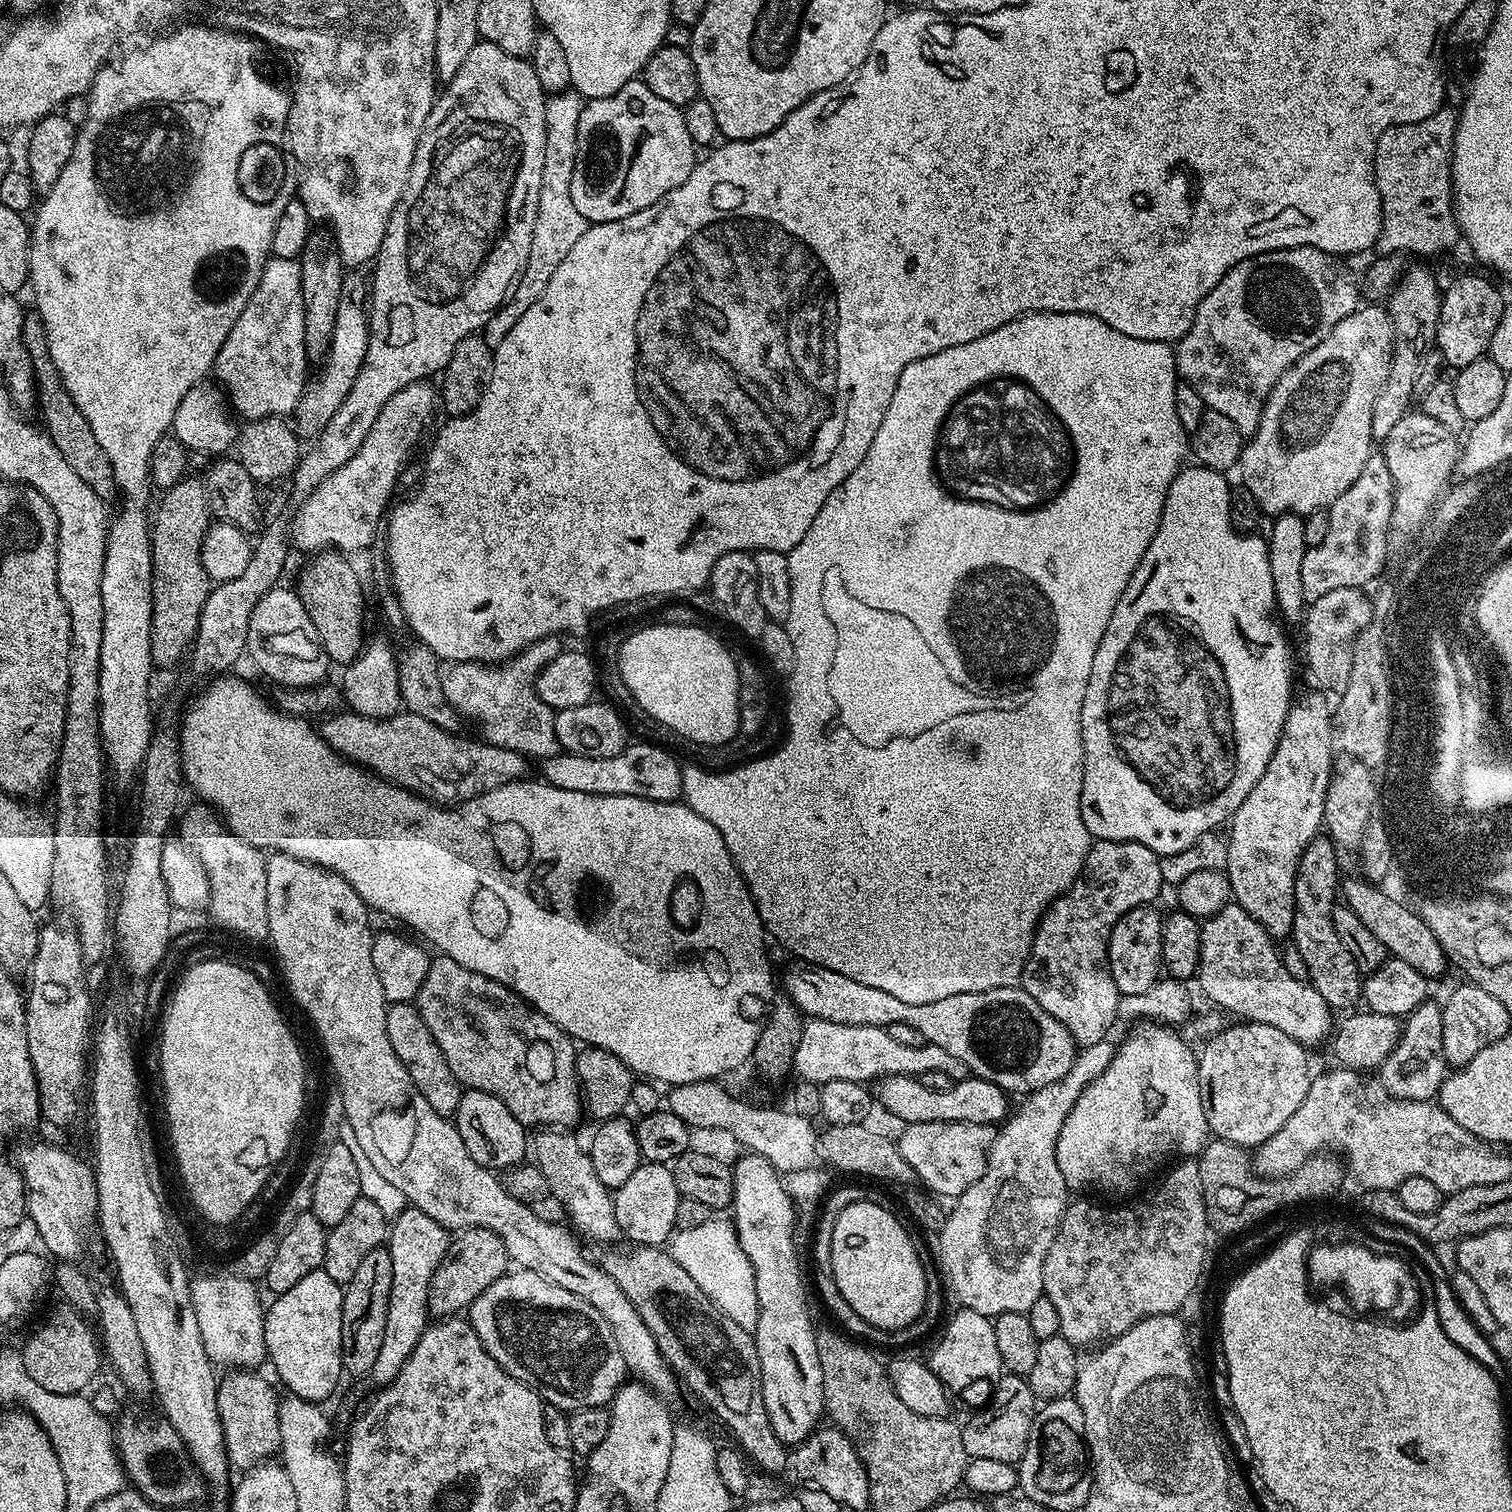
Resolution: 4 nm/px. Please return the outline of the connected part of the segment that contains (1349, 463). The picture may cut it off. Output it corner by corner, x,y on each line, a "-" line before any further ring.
1368,302
1351,312
1314,350
1310,350
1298,362
1294,362
1278,378
1270,390
1268,400
1258,422
1258,430
1247,437
1238,463
1239,479
1254,494
1261,513
1275,518
1292,512
1296,516
1309,516
1312,512
1331,508
1334,501
1342,498
1350,486
1362,474
1366,458
1374,455
1372,415
1374,398
1384,388
1390,374
1392,361
1392,320
1387,307

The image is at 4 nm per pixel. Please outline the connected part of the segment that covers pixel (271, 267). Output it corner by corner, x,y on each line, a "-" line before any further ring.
272,256
266,262
262,278
246,302
246,310
238,314
234,330
222,342
214,365
214,376
226,393
231,407
244,415
245,421
265,420
271,416
288,418
295,413
296,403
304,393
310,365
304,349
304,307
302,306
302,270
299,260

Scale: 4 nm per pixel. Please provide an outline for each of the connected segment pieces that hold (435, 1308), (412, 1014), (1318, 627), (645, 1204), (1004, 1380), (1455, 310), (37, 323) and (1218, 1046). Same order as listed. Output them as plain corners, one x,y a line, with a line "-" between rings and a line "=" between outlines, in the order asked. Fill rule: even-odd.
466,1228
457,1231
451,1237
448,1253
442,1258
430,1282
429,1313
436,1318
452,1318
463,1313
474,1302
474,1298
482,1294
482,1290
498,1282
498,1278
507,1276
509,1271
508,1251
494,1230
=
415,1003
391,1005
386,1014
386,1034
390,1038
390,1046
394,1046
394,1054
406,1066
414,1086
434,1106
438,1114
451,1117
456,1111
462,1095
462,1085
450,1074
450,1066
446,1066
446,1058
442,1050
438,1050
438,1042
434,1042
434,1034
430,1034
430,1026
422,1022
422,1014
=
1343,587
1322,594
1321,598
1309,603
1302,621
1306,632
1306,664
1316,682
1315,687
1322,692
1339,696
1344,693
1350,680
1353,661
1353,637
1350,630
1360,632
1368,628
1374,620
1371,597
1361,588
=
641,1162
638,1170
622,1182
622,1186
614,1192
614,1214
618,1218
618,1226
625,1237
632,1239
636,1246
664,1246
669,1243
670,1237
677,1231
675,1214
681,1198
678,1186
674,1186
674,1174
667,1164
650,1164
=
1004,1374
995,1381
992,1401
981,1412
976,1412
968,1421
963,1421
960,1433
962,1446
966,1446
969,1458
994,1458
997,1462
1019,1465
1030,1442
1030,1430
1038,1411
1038,1401
1030,1390
1027,1379
=
1460,276
1449,288
1443,289
1435,347
1438,352
1440,348
1452,370
1470,366
1470,362
1481,359
1487,353
1505,303
1505,297
1500,297
1499,290
1484,276
=
35,314
24,317
24,345
30,354
30,362
36,379
36,404
44,418
43,431
48,433
54,446
58,446
58,454
66,458
70,470
74,470
74,474
78,474
78,478
82,478
82,482
86,482
86,486
90,486
90,490
94,490
94,494
98,494
101,500
111,501
112,492
114,496
117,487
110,462
98,446
94,438
94,430
90,430
90,422
86,422
82,410
74,406
74,398
70,398
64,380
58,374
58,366
54,366
54,358
50,358
48,335
44,329
44,323
=
1232,1023
1217,1036
1209,1036
1203,1041
1201,1048
1204,1049
1199,1049
1200,1093
1209,1133
1217,1140
1237,1144
1245,1150
1255,1150
1262,1142
1278,1134
1278,1130
1286,1126
1286,1118
1290,1118
1290,1114
1302,1106
1302,1098
1306,1098
1306,1090
1310,1090
1313,1073
1308,1072
1305,1045
1294,1042
1290,1034
1282,1034
1282,1030
1274,1030
1274,1026
1265,1024

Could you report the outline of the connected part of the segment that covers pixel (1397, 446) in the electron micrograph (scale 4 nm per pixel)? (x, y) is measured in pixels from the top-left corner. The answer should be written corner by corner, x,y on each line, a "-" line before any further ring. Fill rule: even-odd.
1409,411
1407,416
1390,430
1382,442
1382,455
1392,475
1392,490
1399,493
1399,504
1396,509
1396,526
1400,534
1413,532
1416,525
1424,519
1432,496
1449,487
1458,468
1458,436
1446,430
1442,422
1434,422
1425,412

